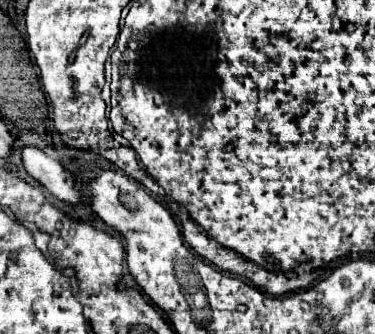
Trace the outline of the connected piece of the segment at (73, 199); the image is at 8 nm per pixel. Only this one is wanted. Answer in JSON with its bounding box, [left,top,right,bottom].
[21,146,81,204]

